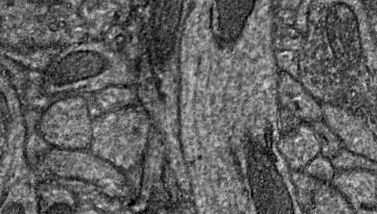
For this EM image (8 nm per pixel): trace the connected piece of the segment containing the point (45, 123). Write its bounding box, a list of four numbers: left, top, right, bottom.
[38,96,92,150]

